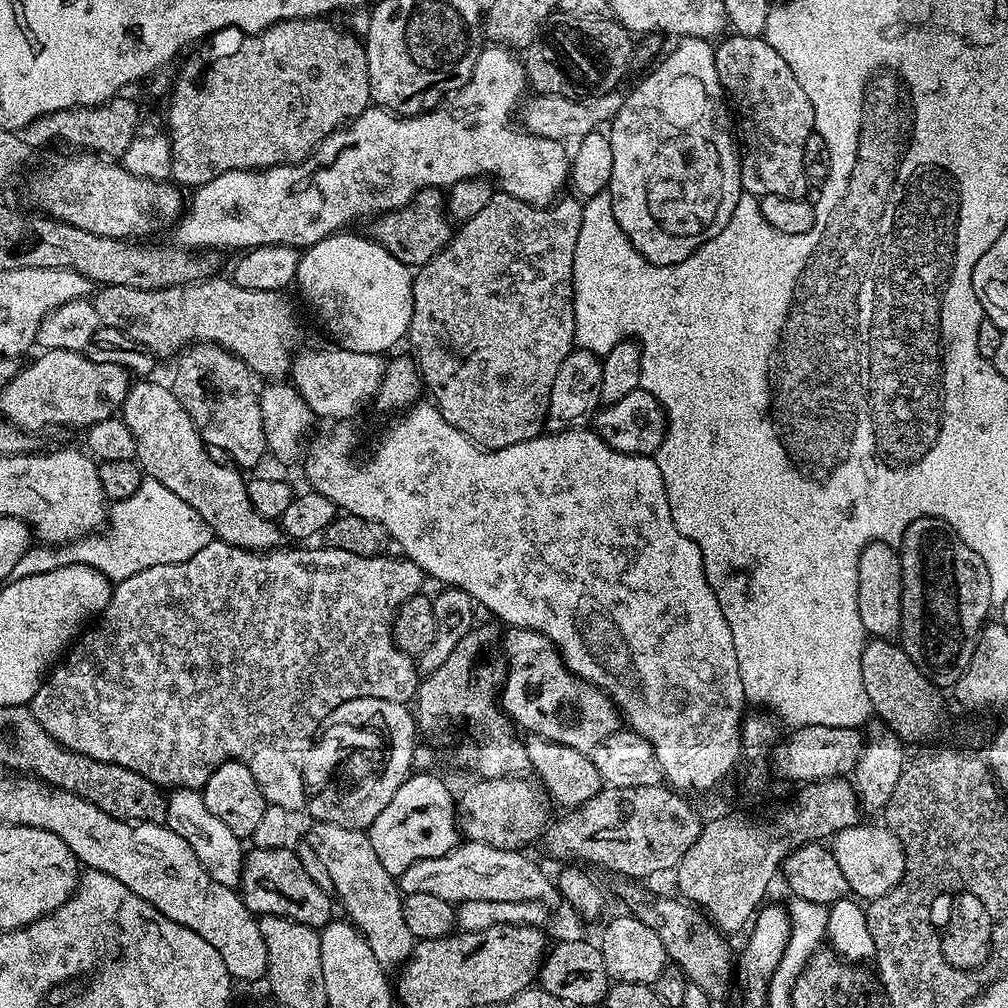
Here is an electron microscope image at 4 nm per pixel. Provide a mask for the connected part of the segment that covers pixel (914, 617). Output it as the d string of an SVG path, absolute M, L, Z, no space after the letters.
M923 516L910 522L910 526L906 526L906 534L900 540L898 551L902 562L902 618L898 643L910 662L914 662L914 666L926 674L931 684L941 690L951 689L966 670L974 654L976 639L980 637L980 630L989 619L988 611L994 608L986 562L982 562L982 558L978 558L978 554L974 554L966 542L962 542L962 538L945 520L933 516Z

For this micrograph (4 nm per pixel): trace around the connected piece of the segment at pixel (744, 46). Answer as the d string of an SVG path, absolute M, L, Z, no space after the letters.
M728 34L719 43L715 45L718 78L720 85L724 87L724 95L735 119L736 116L740 119L738 144L742 149L740 152L741 189L747 195L757 198L770 194L778 194L782 198L803 197L804 191L809 191L810 185L806 178L806 170L802 166L802 150L806 150L806 138L810 138L810 134L816 130L814 106L810 106L810 98L806 98L806 90L802 90L802 85L798 83L798 78L794 78L790 66L786 66L782 54L778 54L778 50L774 50L774 46L770 46L763 35L742 37Z

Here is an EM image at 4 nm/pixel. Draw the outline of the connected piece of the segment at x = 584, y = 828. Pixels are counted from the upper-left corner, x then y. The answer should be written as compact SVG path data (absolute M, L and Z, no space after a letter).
M664 784L636 787L603 787L594 798L569 809L560 820L551 821L541 836L541 845L550 850L554 858L578 856L583 863L602 866L612 872L624 874L630 880L646 878L662 872L673 871L682 855L690 850L698 838L704 822L695 808L690 806L679 791Z

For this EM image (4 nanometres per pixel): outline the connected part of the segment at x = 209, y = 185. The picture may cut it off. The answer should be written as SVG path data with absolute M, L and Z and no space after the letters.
M499 46L481 47L470 82L455 97L453 108L441 106L420 116L396 116L384 108L369 106L343 128L331 132L302 162L218 174L218 178L201 184L191 193L192 200L190 196L186 211L174 225L175 243L189 250L247 250L263 244L285 244L307 250L327 236L347 229L344 227L355 220L367 221L406 206L423 188L447 190L463 180L492 176L496 176L495 183L501 192L527 204L551 205L563 193L560 191L564 184L566 188L569 183L570 152L561 141L535 136L514 123L524 88L524 66L515 51Z

